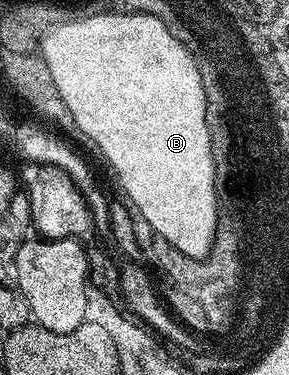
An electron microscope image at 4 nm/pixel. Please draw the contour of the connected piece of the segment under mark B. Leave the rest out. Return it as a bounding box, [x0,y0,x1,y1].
[39,16,213,256]

